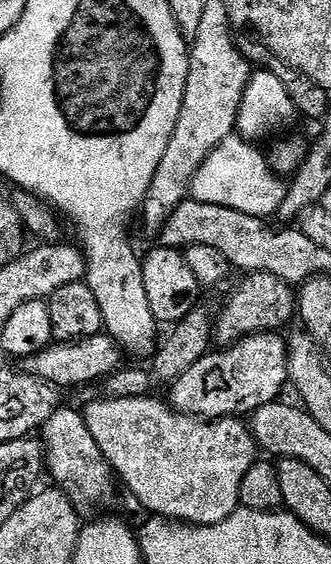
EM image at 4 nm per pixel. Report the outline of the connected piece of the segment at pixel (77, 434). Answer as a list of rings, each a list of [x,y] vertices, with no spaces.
[[[58,406],[57,412],[45,422],[43,443],[47,448],[48,474],[49,471],[53,474],[52,482],[69,496],[77,514],[81,517],[101,517],[112,512],[109,510],[117,503],[119,480],[103,449],[99,449],[95,437],[91,437],[84,414],[73,407]]]

